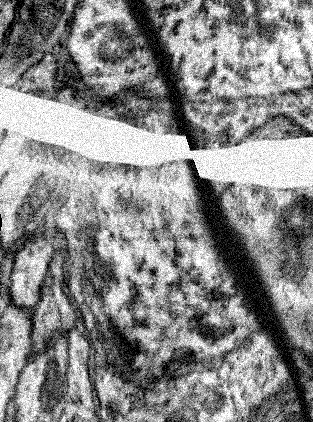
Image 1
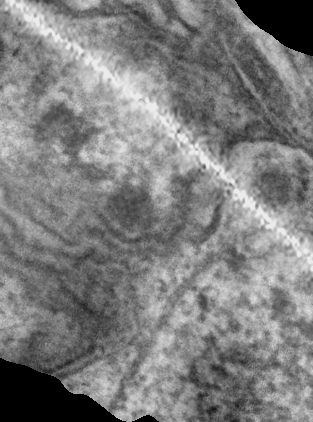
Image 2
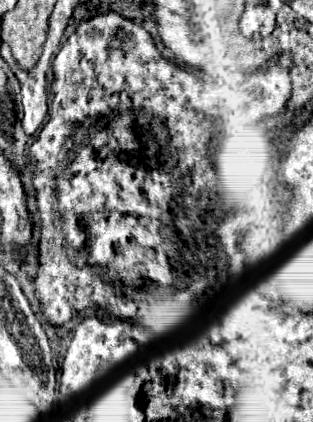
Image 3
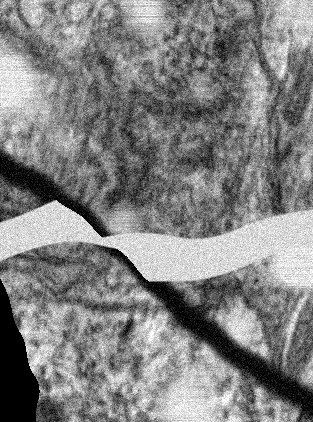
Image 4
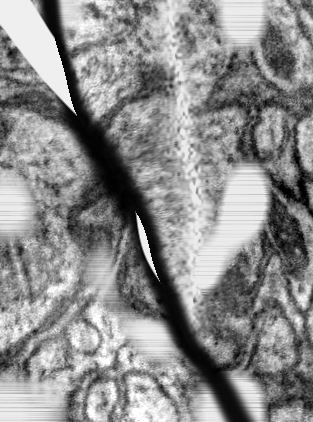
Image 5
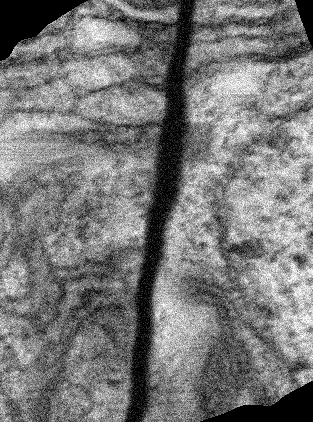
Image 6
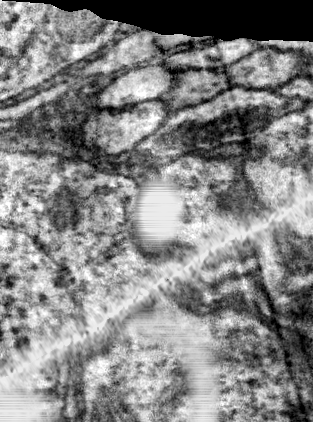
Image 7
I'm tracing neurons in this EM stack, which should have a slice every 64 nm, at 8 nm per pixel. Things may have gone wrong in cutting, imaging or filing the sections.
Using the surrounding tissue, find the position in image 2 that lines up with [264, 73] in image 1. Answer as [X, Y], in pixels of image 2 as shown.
[169, 348]

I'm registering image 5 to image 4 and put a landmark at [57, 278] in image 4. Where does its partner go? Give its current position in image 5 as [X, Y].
[1, 90]

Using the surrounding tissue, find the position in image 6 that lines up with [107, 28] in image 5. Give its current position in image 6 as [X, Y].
[227, 208]

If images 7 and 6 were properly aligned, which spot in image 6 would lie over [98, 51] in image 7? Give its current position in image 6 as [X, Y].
[143, 22]

